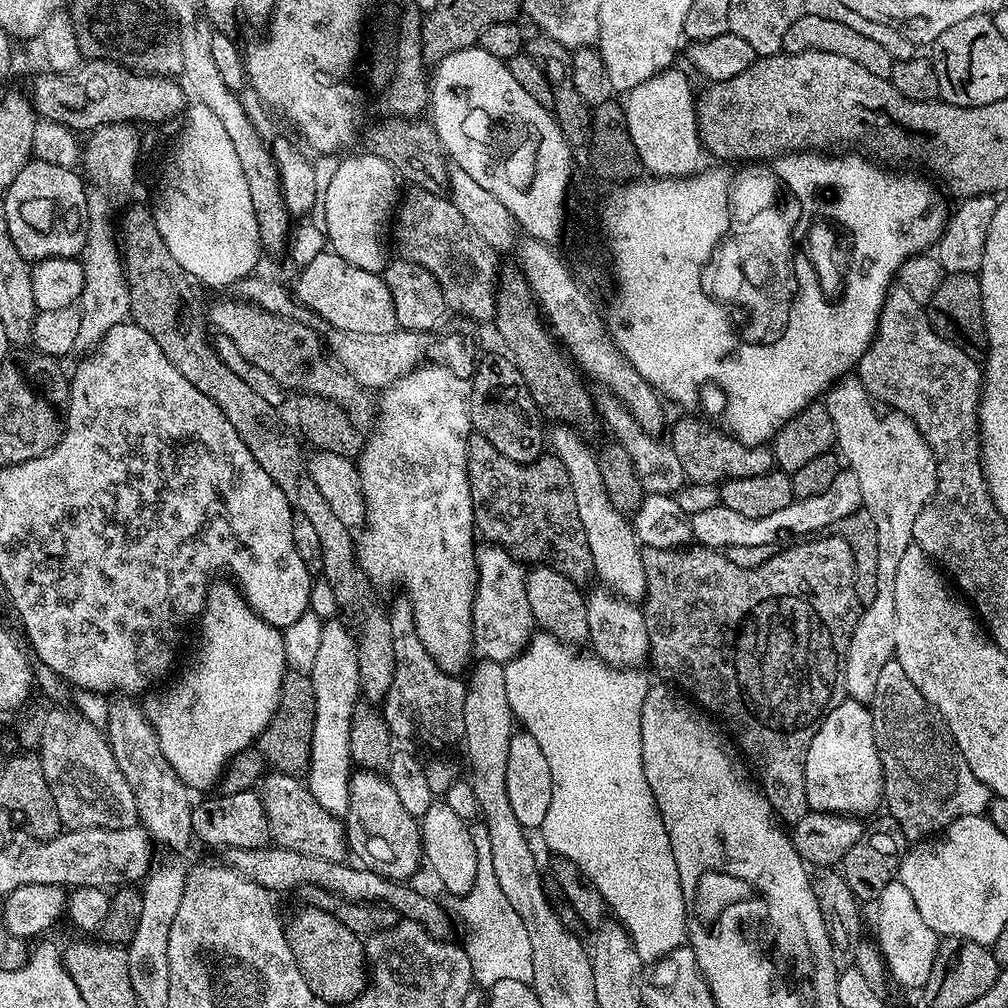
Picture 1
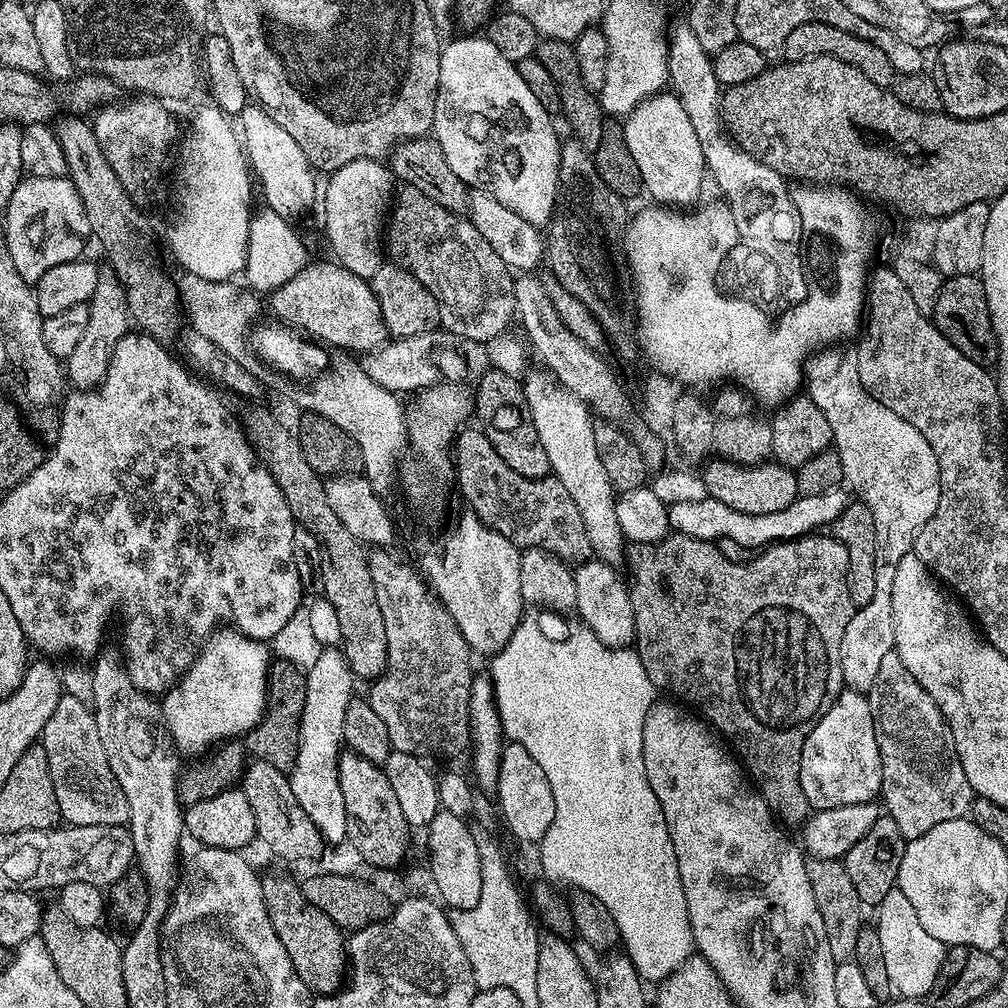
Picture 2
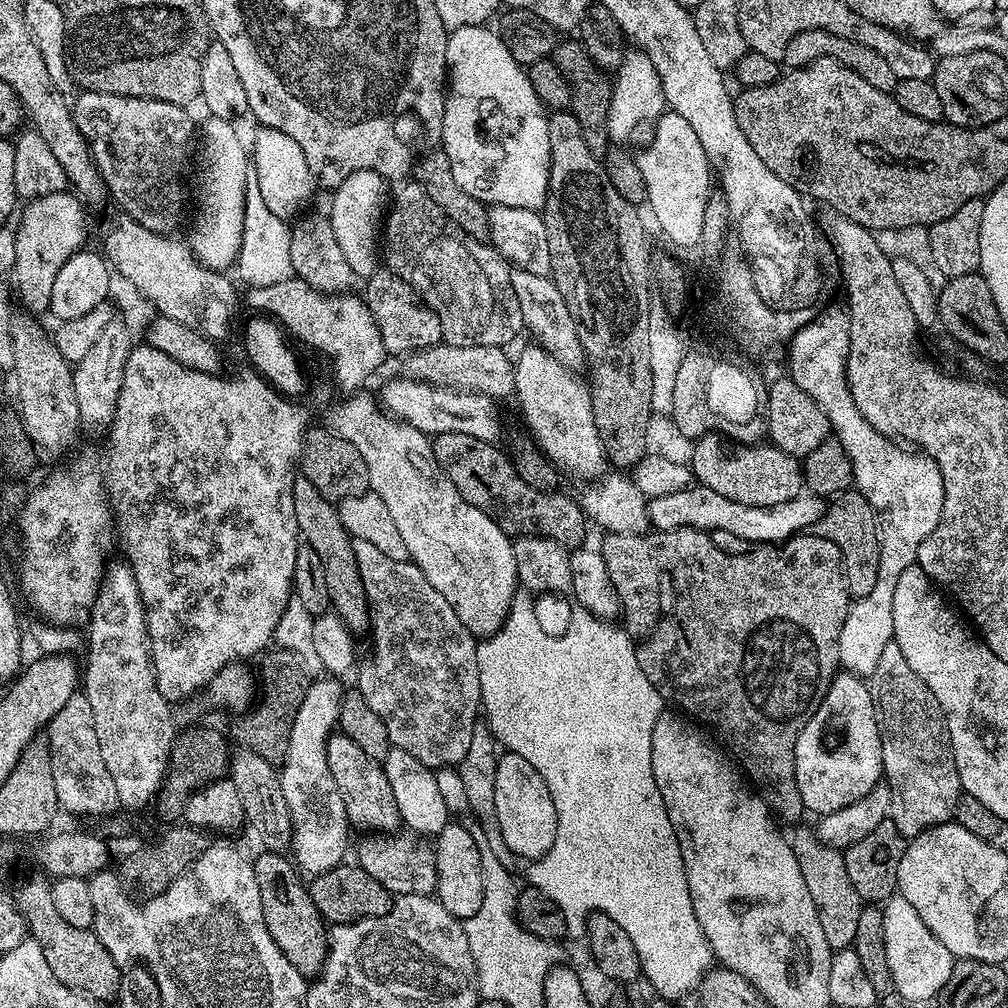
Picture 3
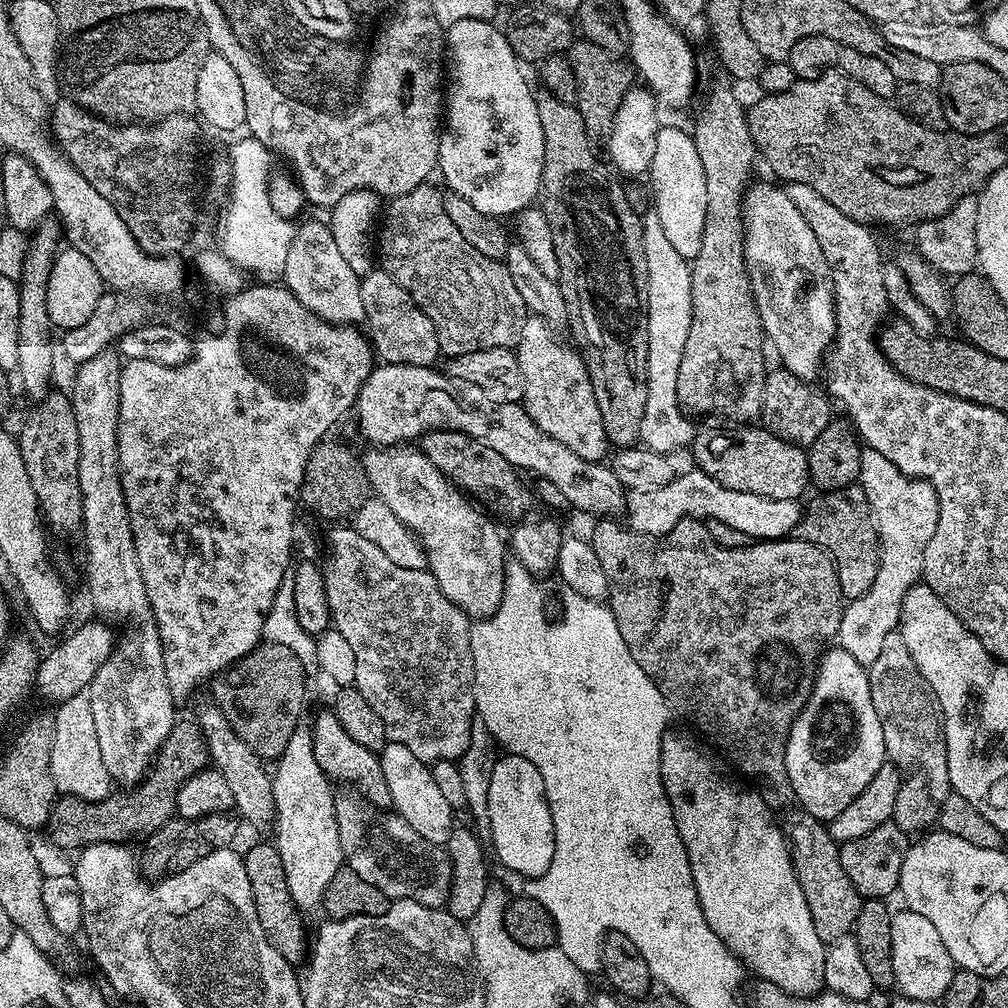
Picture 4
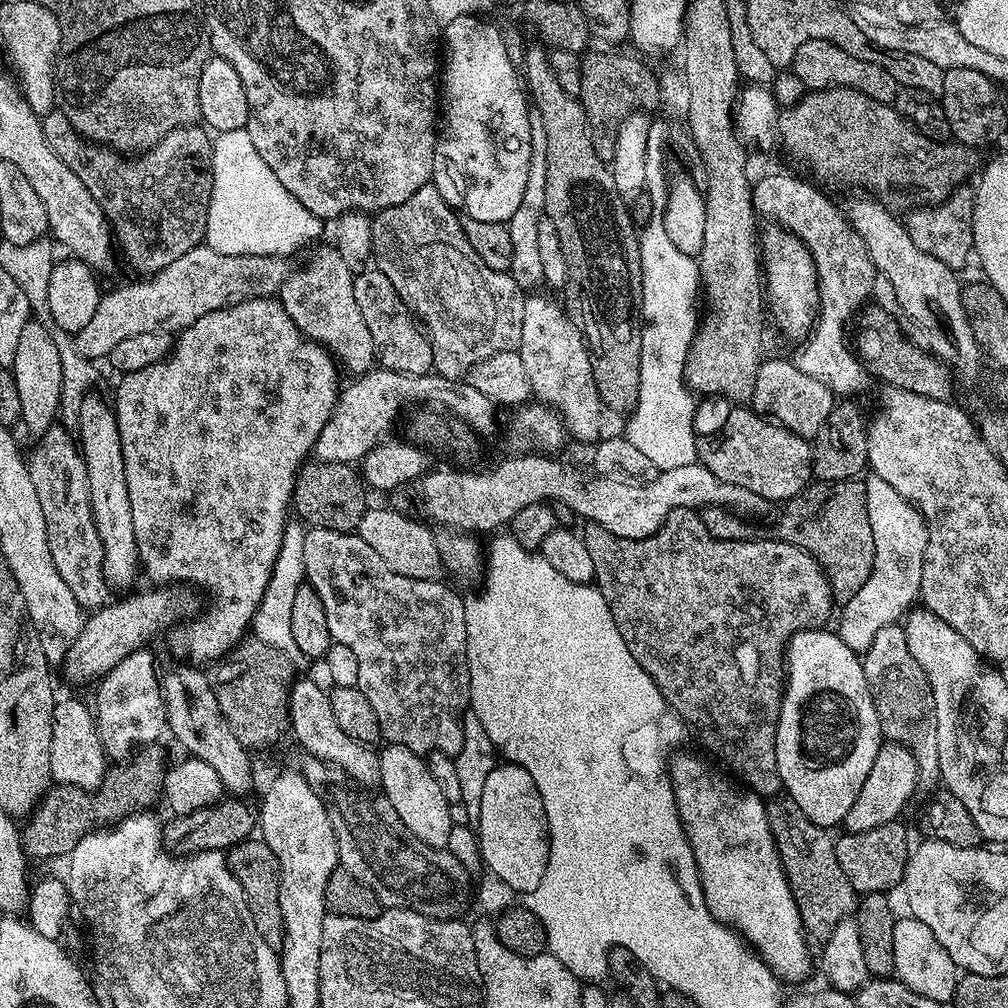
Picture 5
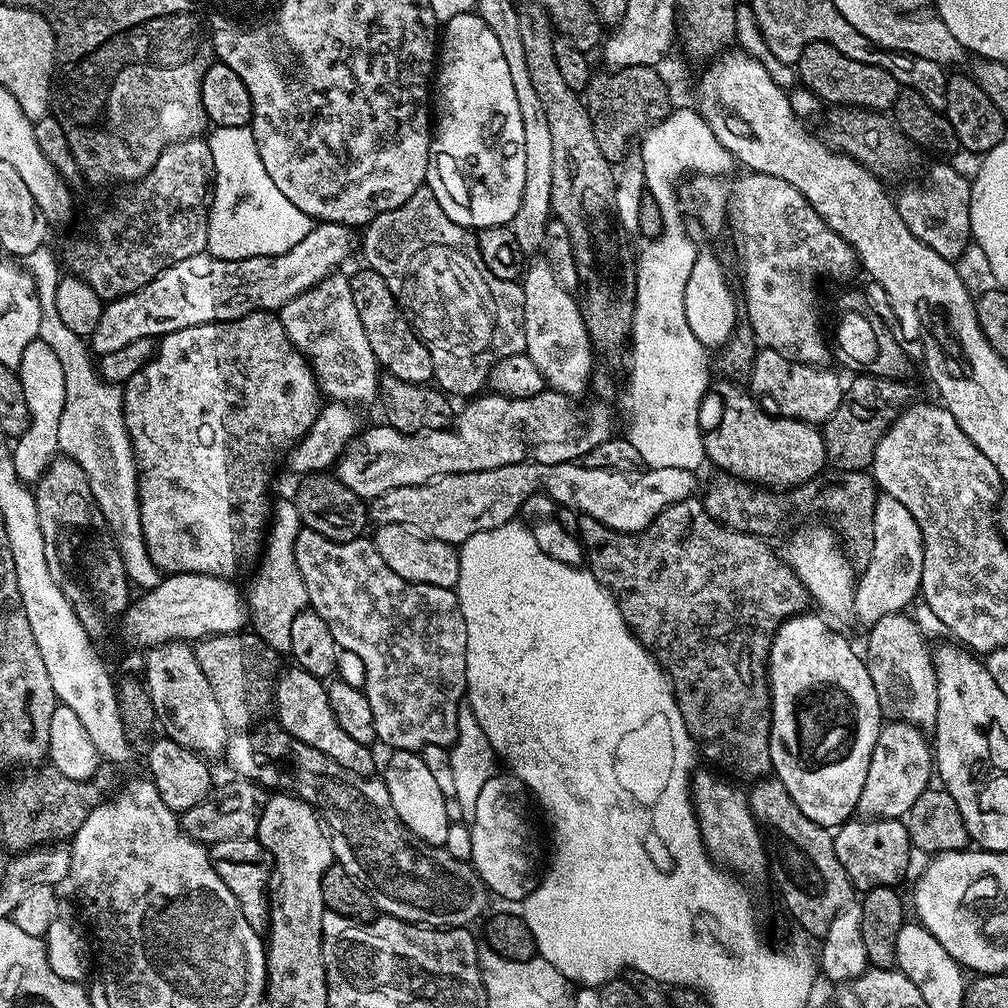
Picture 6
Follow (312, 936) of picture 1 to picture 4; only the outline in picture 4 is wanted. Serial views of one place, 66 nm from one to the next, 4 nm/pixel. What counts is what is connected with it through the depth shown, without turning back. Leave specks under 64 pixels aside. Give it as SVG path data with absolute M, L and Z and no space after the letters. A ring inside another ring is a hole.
M275 843L256 844L249 852L243 853L244 865L246 866L246 878L250 878L250 890L254 898L254 906L258 910L258 922L262 922L262 930L266 938L286 958L288 963L296 966L299 960L303 961L306 956L306 944L300 937L301 909L296 907L292 895L288 893L286 886L286 874L282 866L282 854L278 854Z

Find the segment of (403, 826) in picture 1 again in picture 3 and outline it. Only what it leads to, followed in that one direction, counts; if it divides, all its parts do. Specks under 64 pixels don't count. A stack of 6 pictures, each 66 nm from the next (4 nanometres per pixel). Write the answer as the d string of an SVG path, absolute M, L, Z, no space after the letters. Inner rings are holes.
M333 734L328 737L326 762L330 762L330 774L334 774L338 794L342 794L349 825L377 828L375 831L380 834L392 834L401 827L398 805L394 802L394 793L390 790L381 761L370 758L370 754L365 754L350 738Z

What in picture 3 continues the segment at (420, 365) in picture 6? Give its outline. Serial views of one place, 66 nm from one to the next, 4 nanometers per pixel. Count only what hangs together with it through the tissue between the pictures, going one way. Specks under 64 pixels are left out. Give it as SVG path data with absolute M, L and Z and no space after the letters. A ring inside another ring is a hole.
M381 266L374 274L367 276L365 284L368 285L362 291L362 299L370 314L374 314L374 322L378 322L378 334L382 334L385 353L392 355L393 352L403 357L431 344L441 343L444 331L438 322L438 314L434 314L434 310L430 310L420 295L402 278L398 278L398 274Z

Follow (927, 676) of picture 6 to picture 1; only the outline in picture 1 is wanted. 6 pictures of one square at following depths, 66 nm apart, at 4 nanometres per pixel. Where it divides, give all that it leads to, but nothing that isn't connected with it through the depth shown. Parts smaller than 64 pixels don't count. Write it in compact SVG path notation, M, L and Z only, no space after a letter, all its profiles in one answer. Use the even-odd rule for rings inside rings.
M894 658L882 666L870 711L884 771L883 803L887 815L902 826L902 834L909 842L935 837L958 818L983 816L989 811L992 792L974 778L974 770L958 750L948 725L922 698L918 686L906 678L906 670Z

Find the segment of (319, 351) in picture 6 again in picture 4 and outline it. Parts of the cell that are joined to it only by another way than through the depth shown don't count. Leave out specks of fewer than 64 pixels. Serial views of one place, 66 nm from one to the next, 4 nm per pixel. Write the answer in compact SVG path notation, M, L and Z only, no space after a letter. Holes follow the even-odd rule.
M308 220L292 233L290 250L286 250L286 262L282 273L282 283L289 288L319 320L328 324L357 325L363 321L362 298L360 297L360 277L350 270L350 266L334 243L334 234L327 223Z

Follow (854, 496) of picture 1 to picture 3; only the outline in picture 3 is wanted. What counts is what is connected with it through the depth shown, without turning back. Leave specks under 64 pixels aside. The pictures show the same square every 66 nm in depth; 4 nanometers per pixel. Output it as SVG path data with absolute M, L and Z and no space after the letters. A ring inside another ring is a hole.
M693 486L678 490L674 494L653 496L647 501L647 506L649 525L661 532L669 532L675 528L699 528L712 534L725 532L728 536L737 536L740 540L749 540L749 545L763 546L779 544L790 539L791 536L807 533L820 521L826 507L826 500L822 496L801 494L798 498L790 498L790 502L778 502L778 506L754 506L753 504L743 504L734 498L726 498L726 494L718 494L715 490L709 488Z

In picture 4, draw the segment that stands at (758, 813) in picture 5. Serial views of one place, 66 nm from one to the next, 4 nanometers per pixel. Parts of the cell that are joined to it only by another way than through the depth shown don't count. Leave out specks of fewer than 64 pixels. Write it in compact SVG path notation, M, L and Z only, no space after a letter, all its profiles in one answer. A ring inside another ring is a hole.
M675 730L665 732L660 743L662 786L690 858L690 874L694 874L694 890L698 890L702 914L710 930L714 930L751 971L753 968L760 980L769 980L791 996L814 996L824 988L828 949L822 938L818 938L818 930L814 930L814 918L810 918L806 894L802 894L802 886L798 886L798 874L794 874L783 827L777 817L776 820L772 817L775 816L773 809L762 802L760 795L737 779L729 765L712 752L699 748L690 737Z

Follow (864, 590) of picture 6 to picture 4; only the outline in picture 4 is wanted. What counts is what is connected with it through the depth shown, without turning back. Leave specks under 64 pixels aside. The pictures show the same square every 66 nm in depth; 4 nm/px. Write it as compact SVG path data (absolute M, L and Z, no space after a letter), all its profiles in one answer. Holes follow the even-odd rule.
M865 447L860 463L860 489L866 494L872 511L872 523L880 540L878 574L874 586L858 598L847 601L840 616L839 647L865 666L872 664L882 651L886 634L897 631L900 623L902 598L921 579L926 546L938 526L938 500L934 486L928 480L902 474L894 462L882 458L878 450Z

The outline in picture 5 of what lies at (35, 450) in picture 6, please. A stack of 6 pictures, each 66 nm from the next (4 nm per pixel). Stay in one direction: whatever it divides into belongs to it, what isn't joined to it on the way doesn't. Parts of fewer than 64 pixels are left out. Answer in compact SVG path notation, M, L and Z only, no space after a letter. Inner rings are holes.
M30 320L22 328L22 337L18 340L14 362L10 366L15 386L18 387L20 417L22 424L34 438L43 436L55 423L55 416L59 415L63 400L61 398L62 362L58 353L58 346L54 343L51 329L39 320Z

